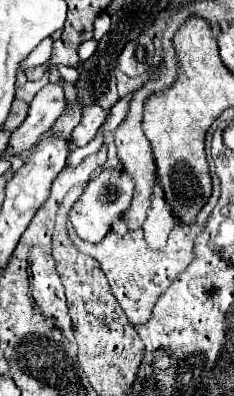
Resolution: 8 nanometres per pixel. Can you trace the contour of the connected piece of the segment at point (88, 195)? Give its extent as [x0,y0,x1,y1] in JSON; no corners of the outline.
[69,169,133,243]

